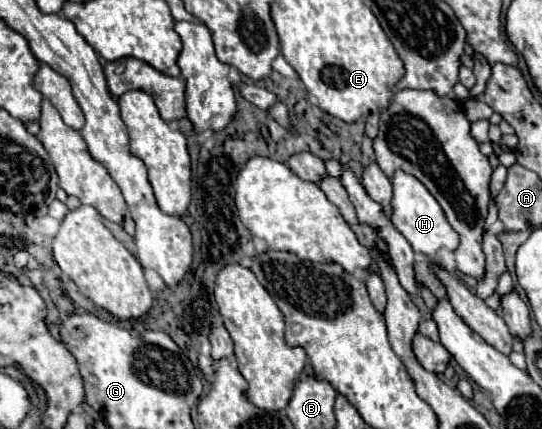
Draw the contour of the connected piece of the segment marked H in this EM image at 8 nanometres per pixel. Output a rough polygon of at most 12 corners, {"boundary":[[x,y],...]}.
{"boundary":[[397,170],[391,224],[413,252],[455,250],[459,234],[415,176]]}

